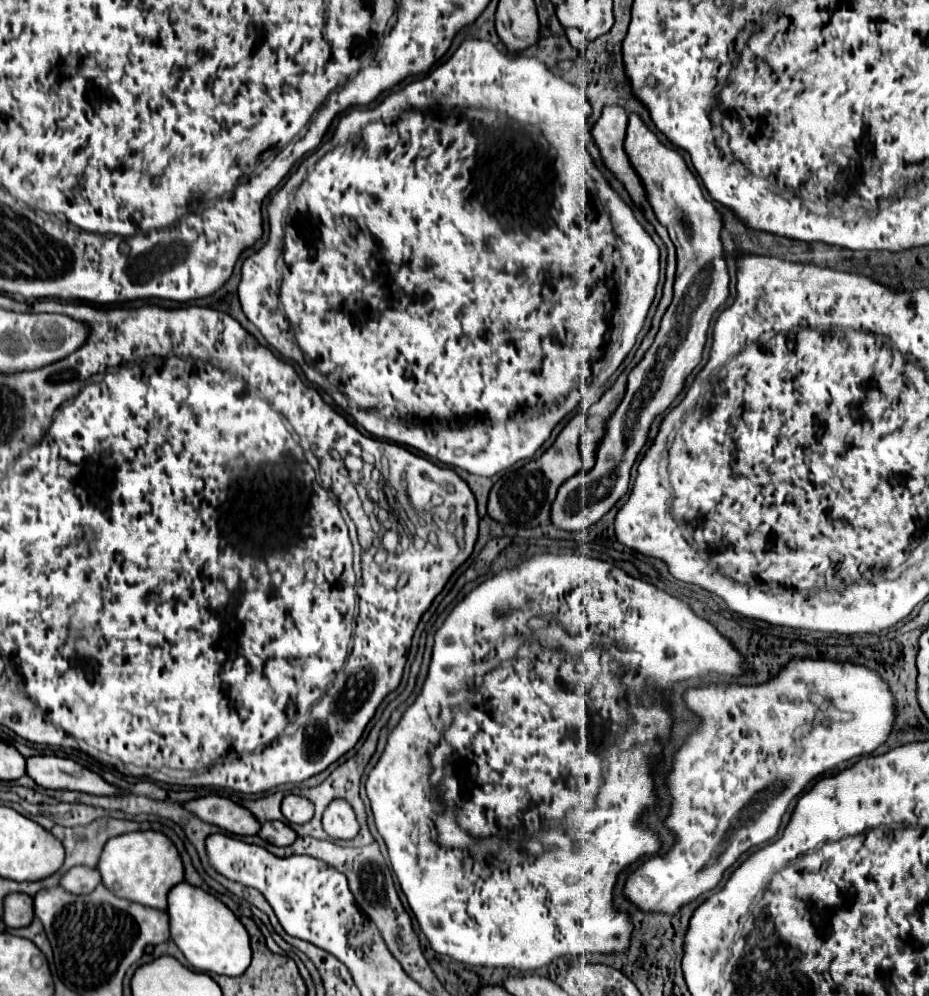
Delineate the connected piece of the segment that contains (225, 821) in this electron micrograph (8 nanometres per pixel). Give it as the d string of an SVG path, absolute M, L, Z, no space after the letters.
M206 795L182 805L188 813L196 815L200 821L216 825L234 835L256 835L256 831L260 829L260 823L252 817L250 811L232 803L226 797Z

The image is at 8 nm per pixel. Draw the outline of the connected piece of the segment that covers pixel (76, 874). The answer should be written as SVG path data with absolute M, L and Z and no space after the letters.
M72 867L62 879L60 887L68 893L92 893L100 883L100 873L90 867Z

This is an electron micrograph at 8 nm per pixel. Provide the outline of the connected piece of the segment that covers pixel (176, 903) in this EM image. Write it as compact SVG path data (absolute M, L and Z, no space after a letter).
M182 881L168 893L170 939L182 951L186 961L204 973L220 973L228 977L242 975L250 965L250 937L234 913L214 895Z

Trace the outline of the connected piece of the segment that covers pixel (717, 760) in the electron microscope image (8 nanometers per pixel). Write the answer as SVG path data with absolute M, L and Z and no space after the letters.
M794 659L790 661L774 679L770 679L764 685L710 685L710 687L702 687L702 689L690 689L684 695L686 705L698 713L702 717L702 727L690 735L690 739L682 745L682 749L676 753L674 757L674 769L672 775L668 777L668 787L670 793L674 797L672 803L672 811L670 817L666 819L666 825L672 829L672 833L676 835L676 845L670 853L666 853L664 857L660 854L652 856L648 859L626 883L624 893L626 897L636 903L642 911L658 911L658 913L678 913L678 909L682 905L686 905L688 901L696 899L698 895L714 889L720 879L722 873L734 865L738 861L738 857L748 851L754 845L760 845L768 839L772 839L780 827L782 815L786 811L786 807L790 805L790 801L800 795L804 791L804 787L816 779L818 775L832 771L834 767L838 767L844 761L850 761L852 757L860 757L860 755L870 755L876 747L880 747L886 737L892 731L894 725L894 695L890 693L888 685L880 679L880 675L876 675L874 671L862 667L862 665L854 665L854 663L836 663L836 661L810 661L810 659Z

